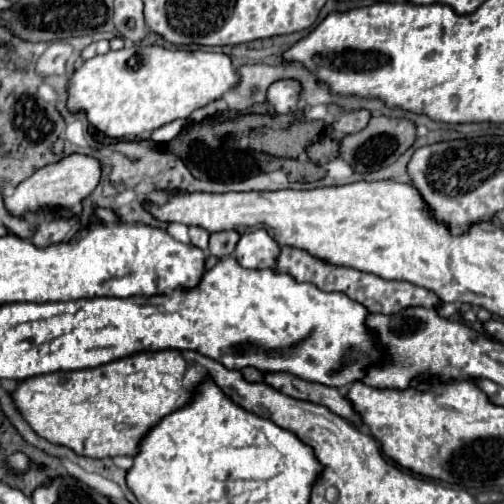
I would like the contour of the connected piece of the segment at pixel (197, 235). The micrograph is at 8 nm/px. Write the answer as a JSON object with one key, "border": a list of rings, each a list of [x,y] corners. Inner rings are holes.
{"border":[[[197,226],[189,227],[189,235],[191,237],[193,244],[201,244],[201,247],[204,248],[206,244],[209,243],[209,233]]]}

